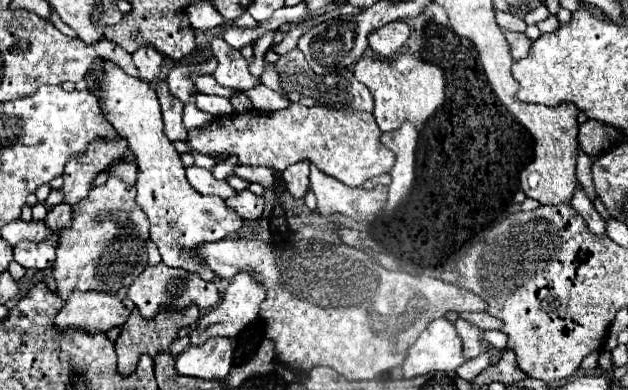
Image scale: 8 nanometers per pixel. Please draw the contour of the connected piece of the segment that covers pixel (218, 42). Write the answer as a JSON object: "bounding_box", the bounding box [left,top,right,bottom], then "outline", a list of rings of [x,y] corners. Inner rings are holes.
{"bounding_box":[211,36,259,90],"outline":[[[221,36],[213,38],[211,50],[219,62],[217,70],[213,72],[213,78],[221,86],[229,86],[233,90],[249,90],[249,88],[259,84],[259,80],[249,74],[249,68],[247,68],[249,64],[241,56],[241,52],[231,48]]]}

